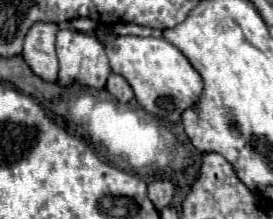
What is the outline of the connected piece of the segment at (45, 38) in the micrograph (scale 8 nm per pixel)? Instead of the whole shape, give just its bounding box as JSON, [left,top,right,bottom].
[23,23,59,81]

